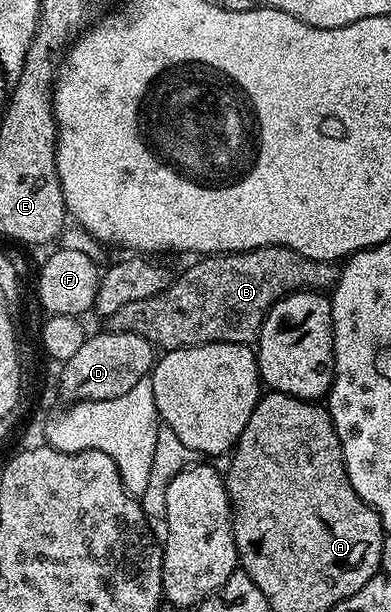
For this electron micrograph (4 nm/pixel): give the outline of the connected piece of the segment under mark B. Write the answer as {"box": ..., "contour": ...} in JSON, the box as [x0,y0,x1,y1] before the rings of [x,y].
{"box":[106,246,338,349],"contour":[[[269,246],[252,248],[249,252],[212,254],[200,258],[181,276],[177,275],[162,294],[142,302],[130,302],[122,310],[114,310],[106,324],[113,332],[133,332],[146,338],[157,349],[193,348],[196,344],[246,344],[255,345],[260,338],[260,328],[268,311],[291,292],[319,292],[331,289],[336,283],[338,268],[326,260],[306,258],[289,248]]]}

